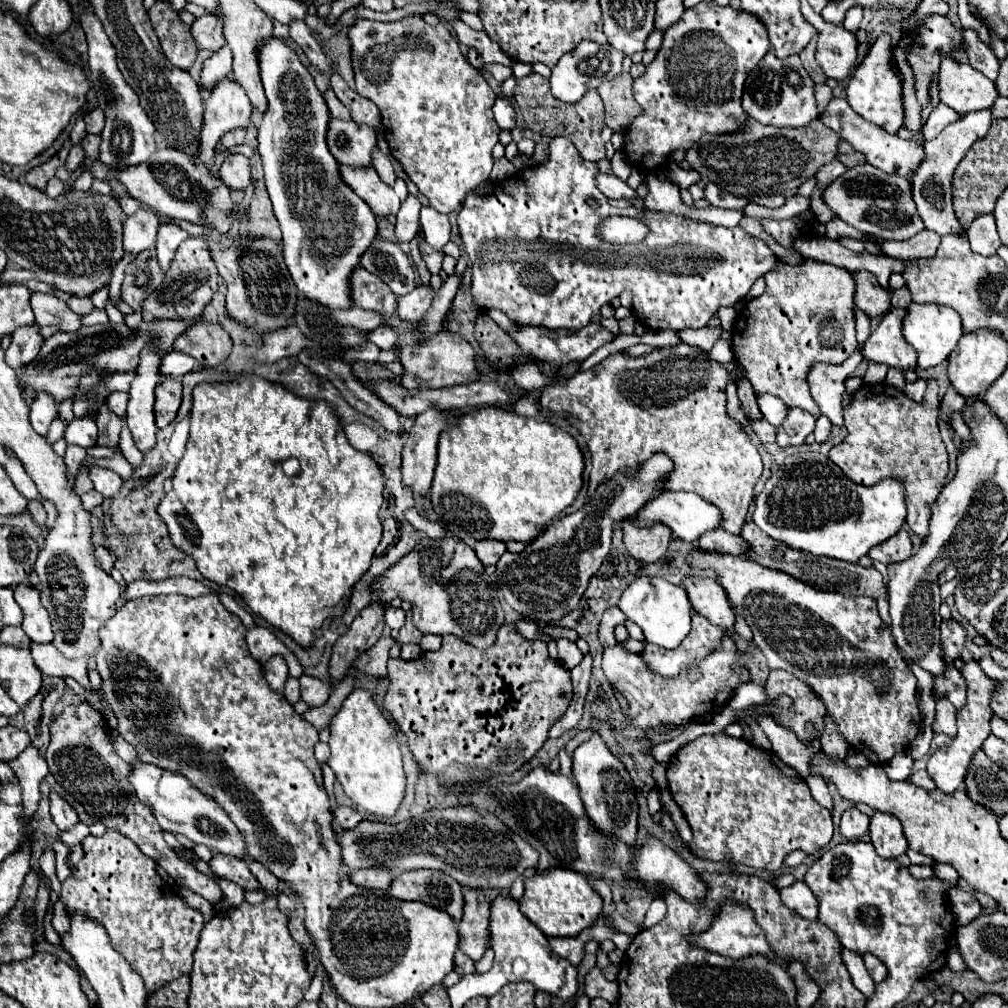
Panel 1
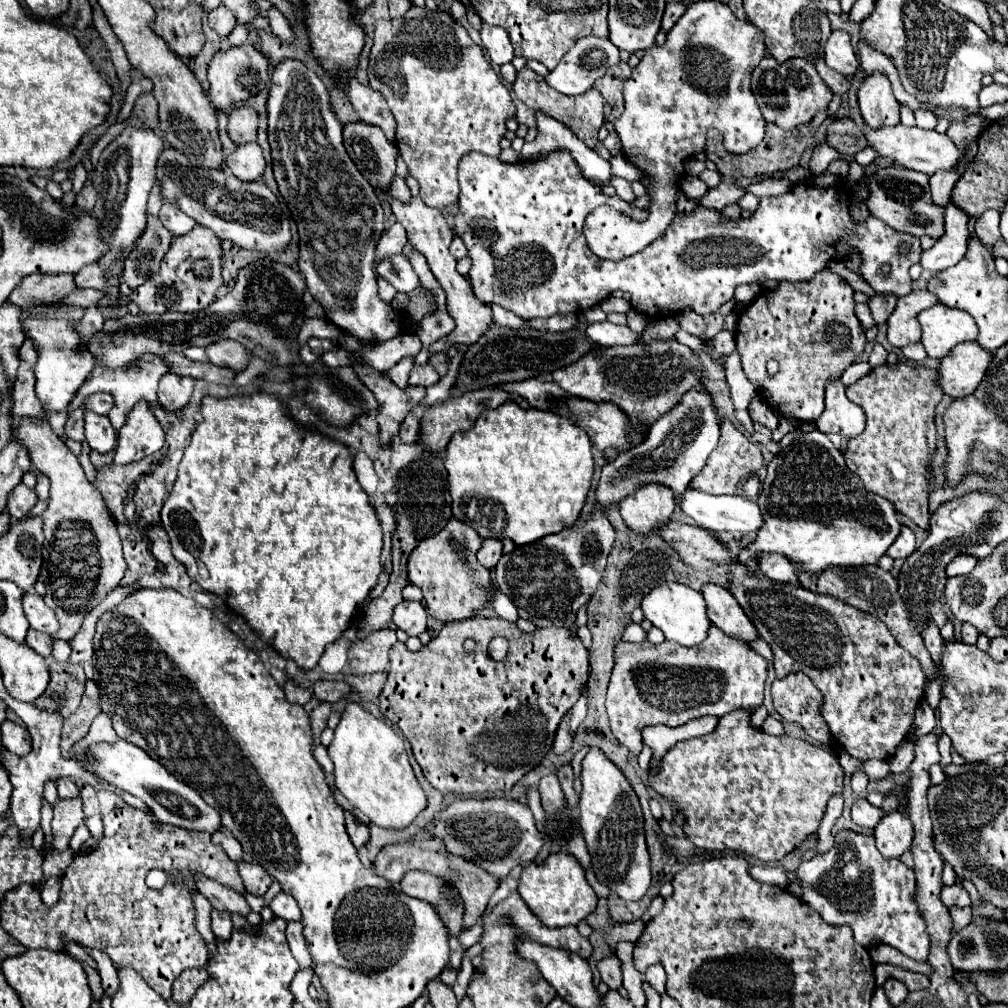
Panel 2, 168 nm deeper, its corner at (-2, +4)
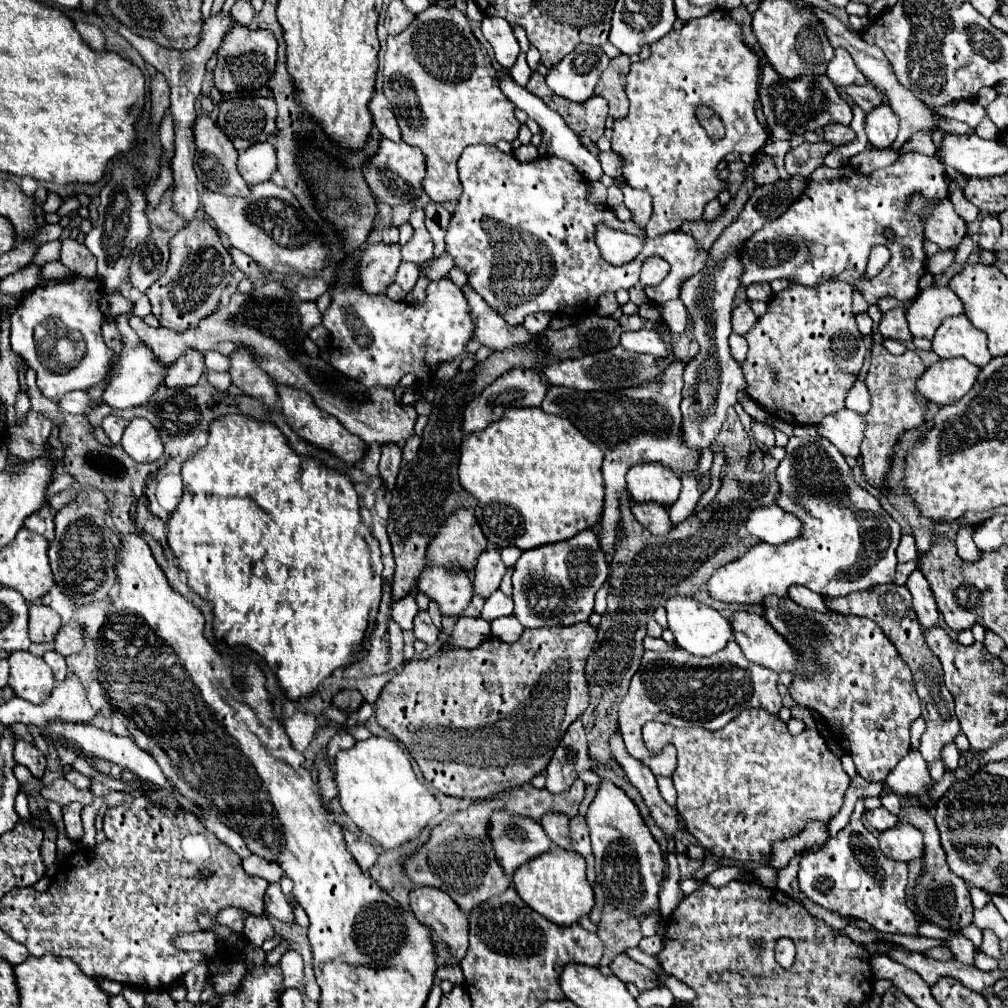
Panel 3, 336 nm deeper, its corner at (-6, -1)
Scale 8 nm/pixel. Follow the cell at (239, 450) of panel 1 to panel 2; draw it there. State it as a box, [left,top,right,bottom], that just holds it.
[160,394,382,670]

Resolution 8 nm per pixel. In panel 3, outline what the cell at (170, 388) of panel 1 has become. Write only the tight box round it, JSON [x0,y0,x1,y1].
[166,351,204,389]

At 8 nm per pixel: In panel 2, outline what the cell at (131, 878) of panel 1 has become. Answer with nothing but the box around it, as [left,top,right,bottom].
[2,806,244,1000]

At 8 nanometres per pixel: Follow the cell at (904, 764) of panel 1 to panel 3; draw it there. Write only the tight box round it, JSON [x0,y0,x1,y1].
[886,749,932,795]

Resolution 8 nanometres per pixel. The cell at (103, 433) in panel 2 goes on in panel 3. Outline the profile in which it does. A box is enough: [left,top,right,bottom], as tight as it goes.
[102,415,126,445]

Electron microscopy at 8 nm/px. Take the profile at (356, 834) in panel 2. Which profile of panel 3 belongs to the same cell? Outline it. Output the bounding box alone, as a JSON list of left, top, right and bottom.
[344,831,376,873]

